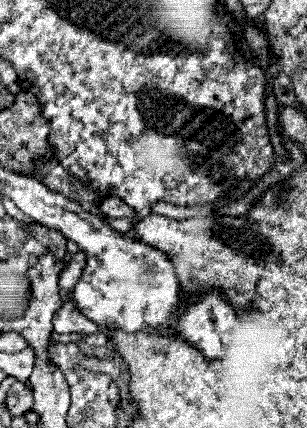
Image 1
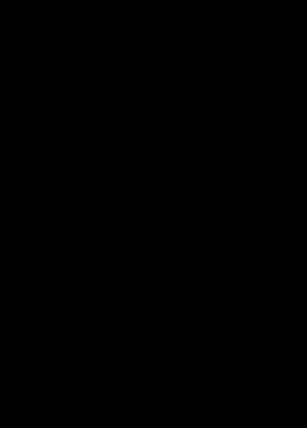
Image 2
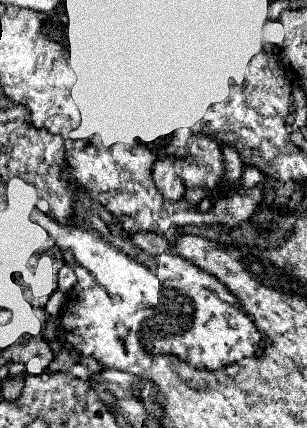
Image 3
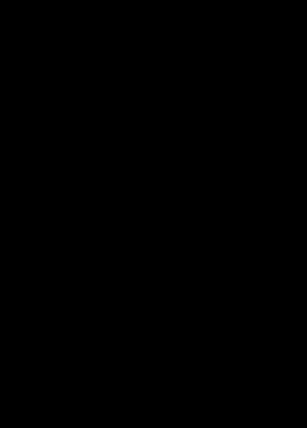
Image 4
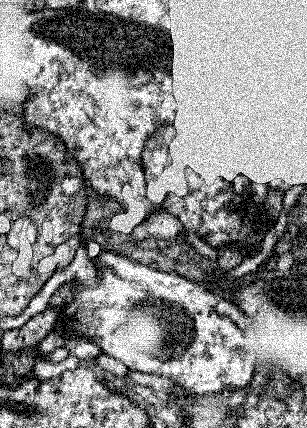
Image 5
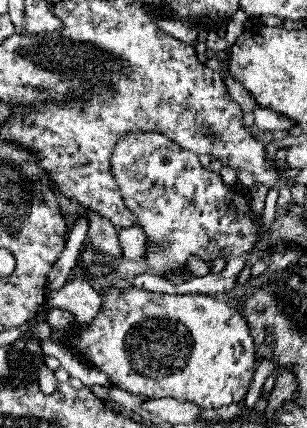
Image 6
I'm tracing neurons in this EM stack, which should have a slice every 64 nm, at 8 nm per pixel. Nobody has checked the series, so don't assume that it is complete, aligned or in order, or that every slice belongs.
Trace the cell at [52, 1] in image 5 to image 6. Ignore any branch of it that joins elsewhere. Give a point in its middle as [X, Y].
[40, 14]

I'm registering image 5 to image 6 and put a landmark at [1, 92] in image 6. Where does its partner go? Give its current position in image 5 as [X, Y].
[36, 72]

